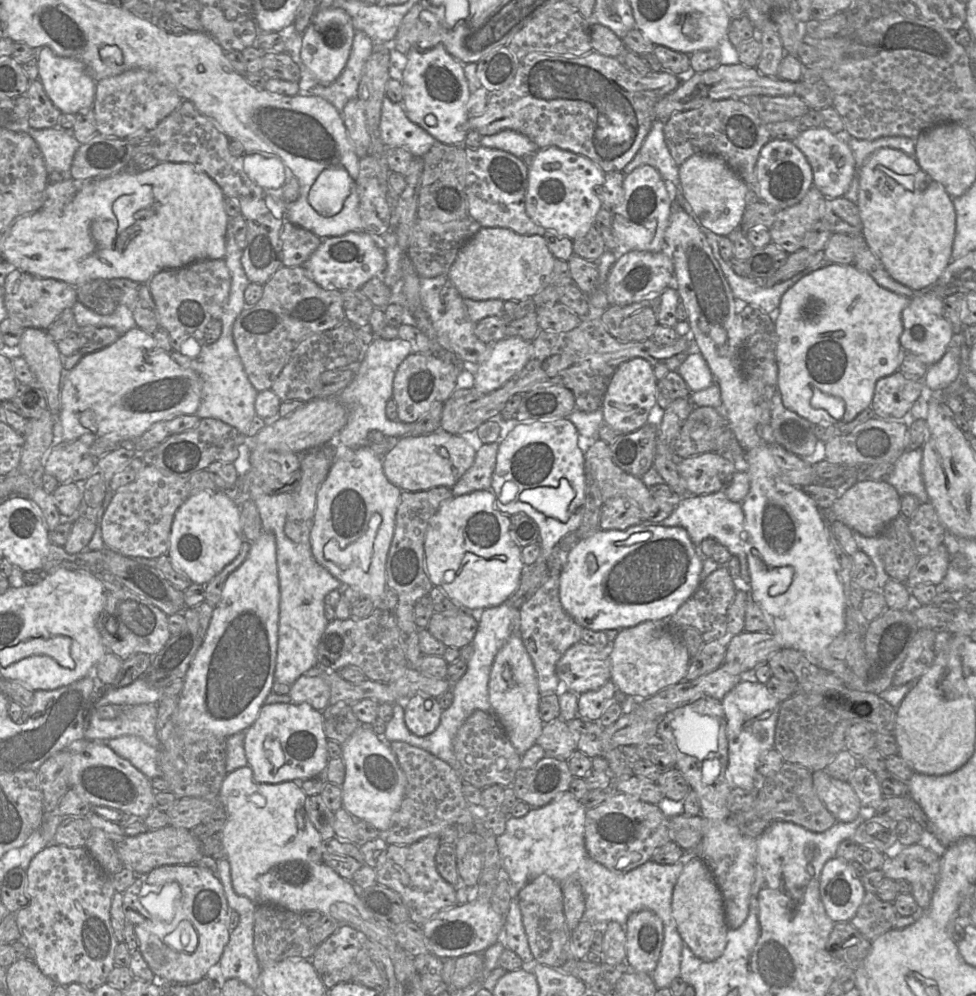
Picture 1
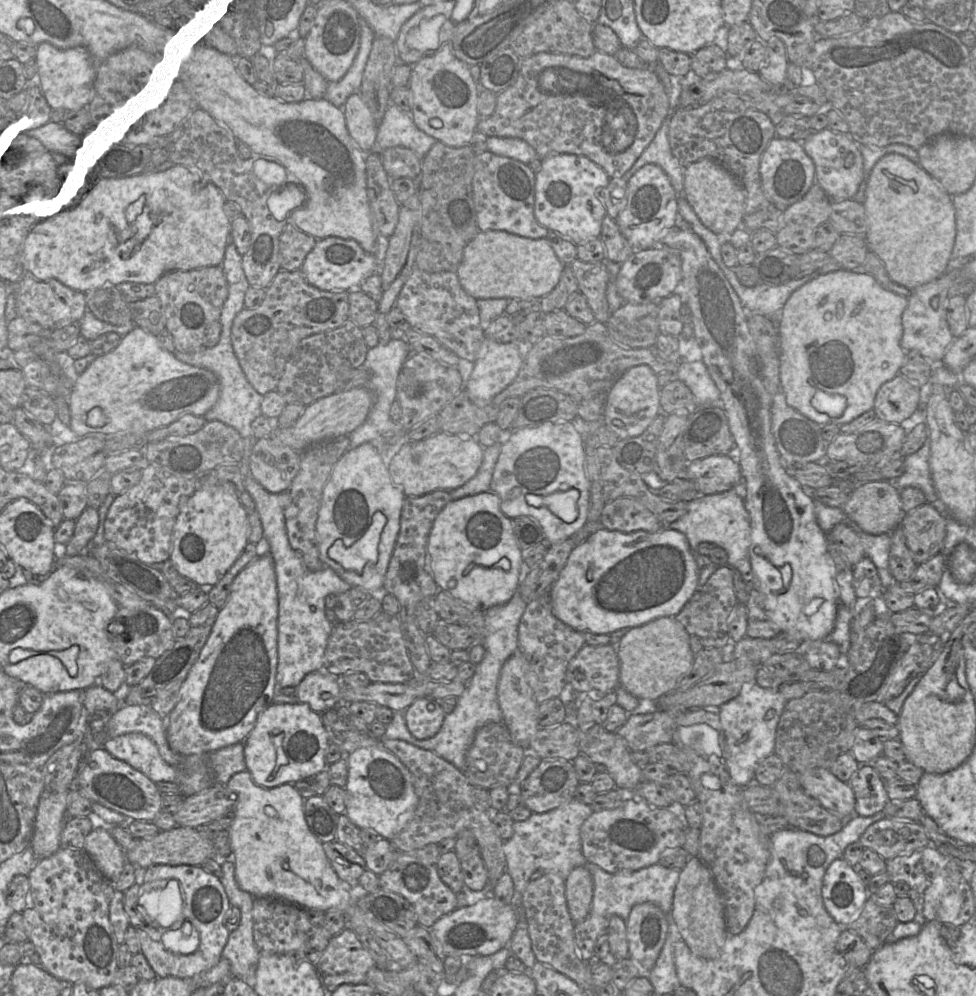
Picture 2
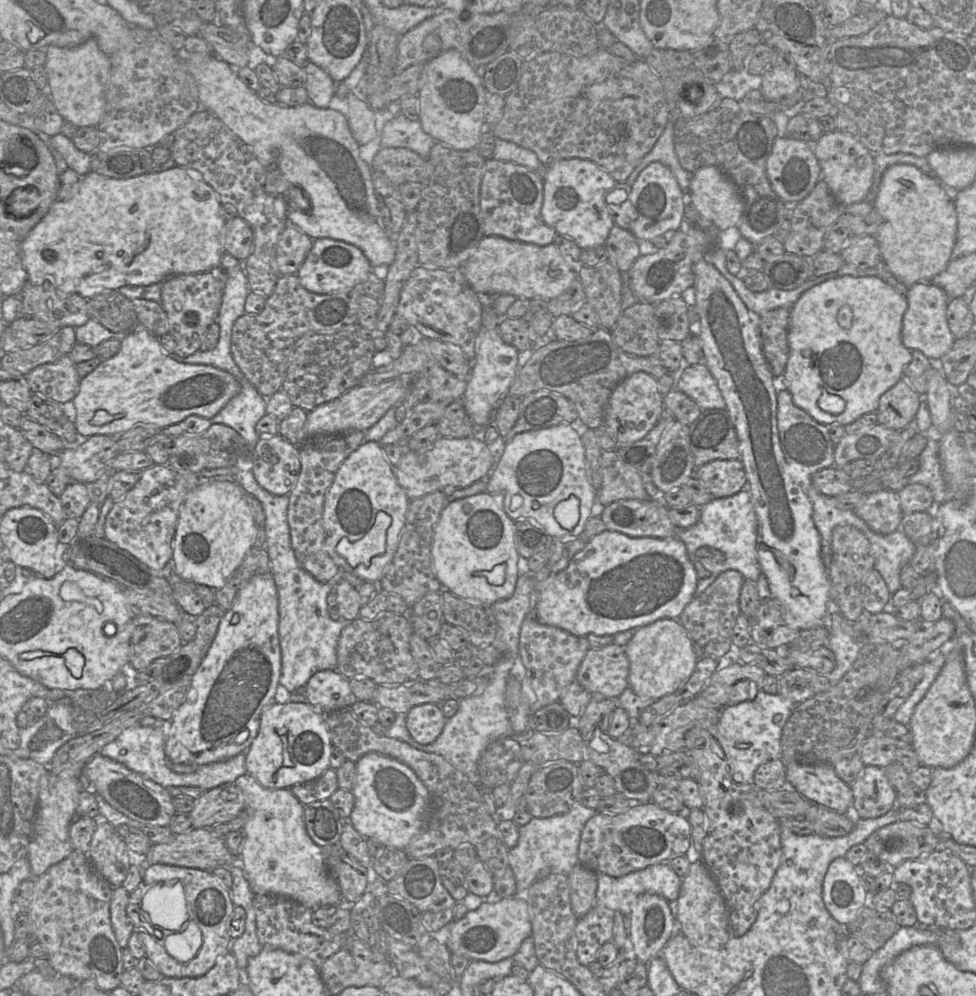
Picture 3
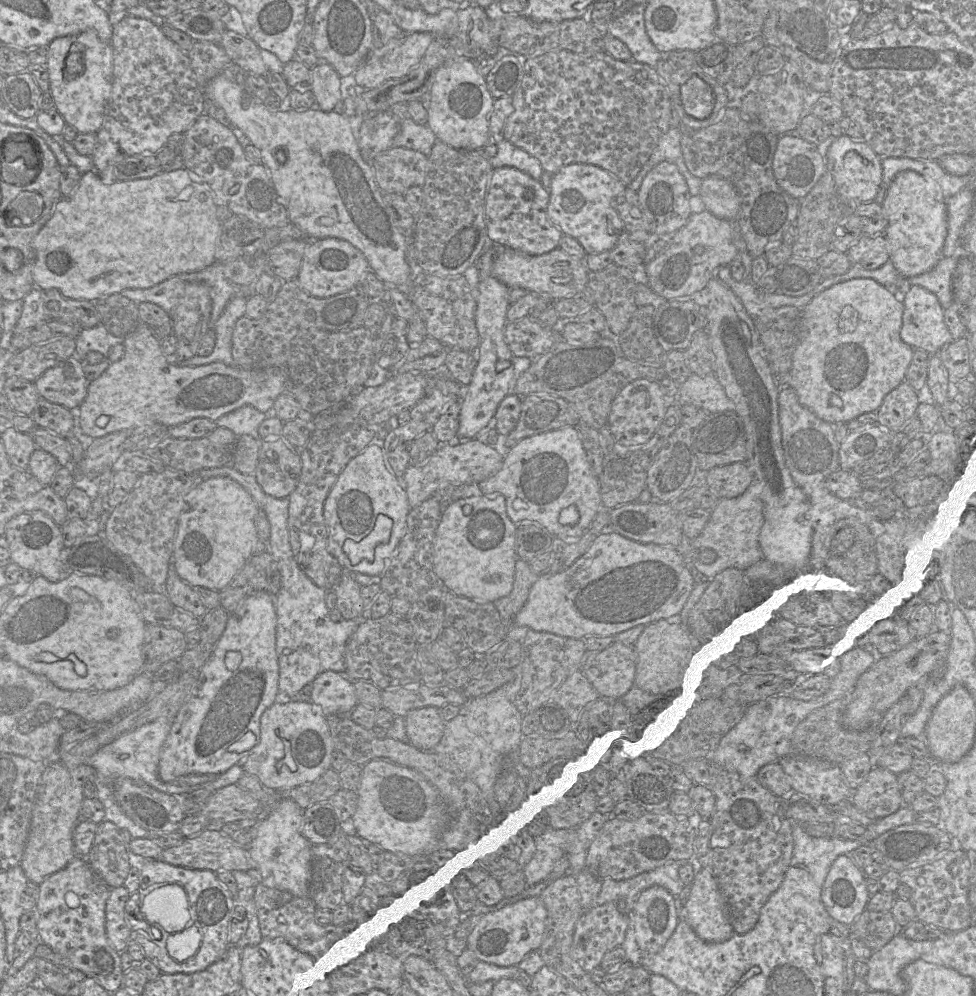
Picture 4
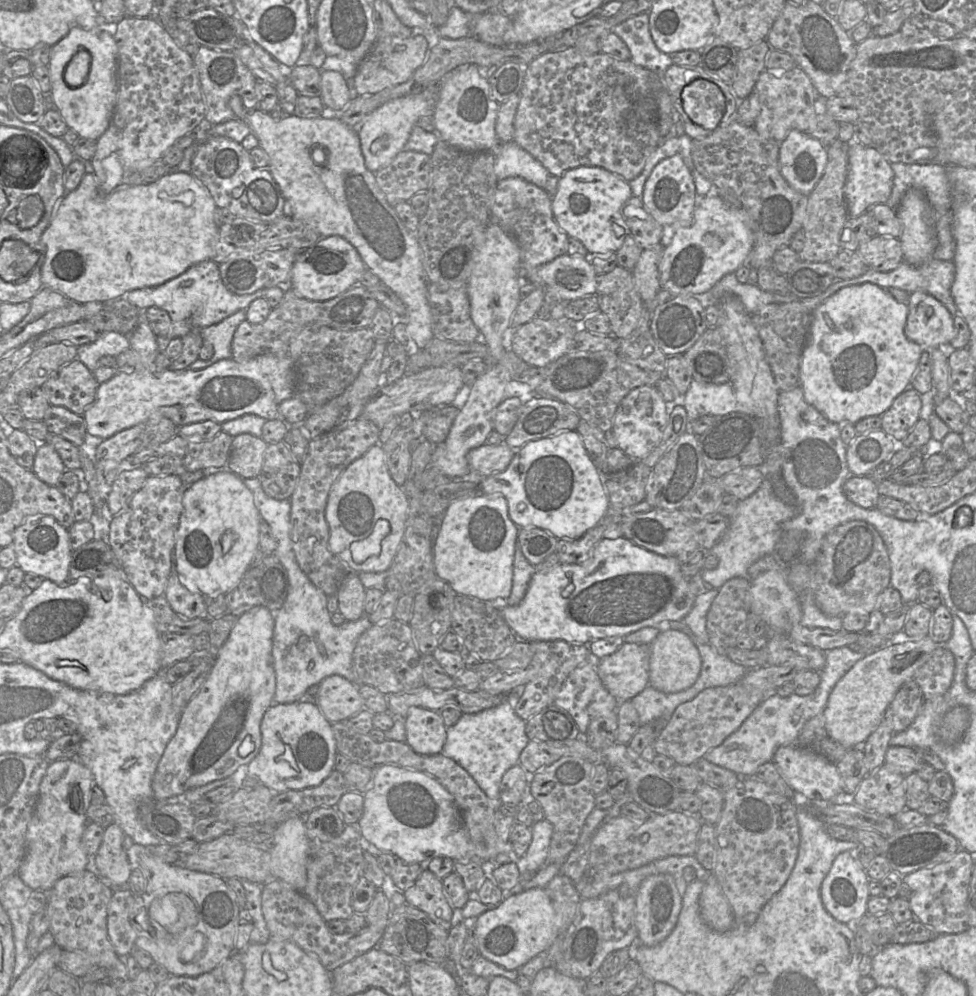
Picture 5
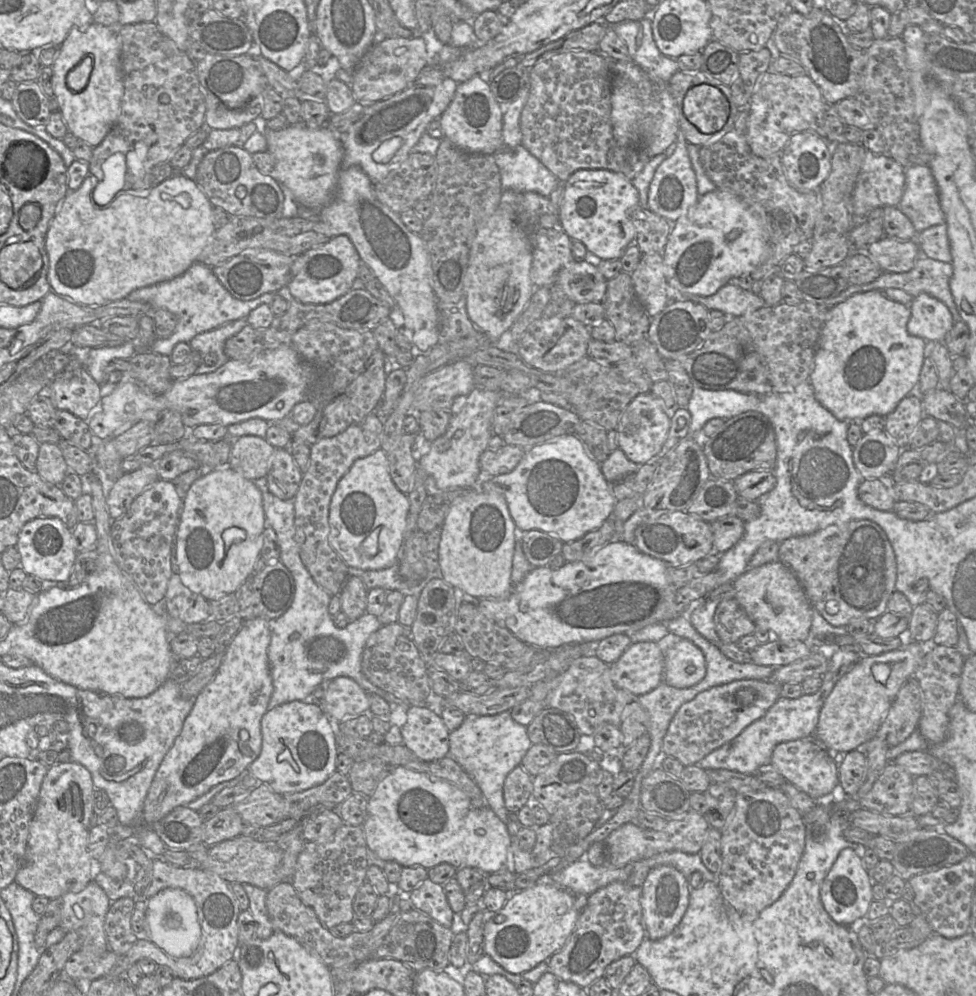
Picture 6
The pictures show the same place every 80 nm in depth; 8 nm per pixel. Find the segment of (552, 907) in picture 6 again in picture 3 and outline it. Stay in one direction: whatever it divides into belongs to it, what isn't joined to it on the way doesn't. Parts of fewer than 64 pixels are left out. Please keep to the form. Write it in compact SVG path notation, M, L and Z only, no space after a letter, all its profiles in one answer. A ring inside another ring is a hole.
M506 897L498 902L482 903L477 909L467 912L462 919L451 921L446 945L452 953L464 955L470 960L498 962L513 957L523 940L531 935L527 902L522 898Z

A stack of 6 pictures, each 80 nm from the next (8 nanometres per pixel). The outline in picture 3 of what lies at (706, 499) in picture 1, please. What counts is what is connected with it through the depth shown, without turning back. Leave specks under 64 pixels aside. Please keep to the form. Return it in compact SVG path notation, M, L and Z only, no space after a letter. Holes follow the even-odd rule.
M743 488L729 497L714 498L700 509L700 518L696 524L676 530L676 537L684 542L691 562L697 561L695 553L699 547L715 548L723 553L724 560L722 562L716 563L708 557L699 559L711 575L718 576L727 570L736 570L742 574L744 579L755 581L759 585L762 570L757 556L757 518L749 489Z

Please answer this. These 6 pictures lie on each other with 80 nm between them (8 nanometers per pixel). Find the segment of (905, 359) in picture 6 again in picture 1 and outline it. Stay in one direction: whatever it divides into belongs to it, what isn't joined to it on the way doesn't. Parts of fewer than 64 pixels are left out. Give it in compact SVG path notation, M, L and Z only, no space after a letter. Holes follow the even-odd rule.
M828 263L824 267L808 273L781 297L778 306L778 315L774 321L776 332L775 358L778 366L778 390L781 393L783 405L805 418L814 425L833 424L841 426L851 422L863 410L871 407L877 381L899 370L902 360L900 336L903 332L902 311L909 304L910 298L897 295L877 284L866 272L859 270L853 264Z

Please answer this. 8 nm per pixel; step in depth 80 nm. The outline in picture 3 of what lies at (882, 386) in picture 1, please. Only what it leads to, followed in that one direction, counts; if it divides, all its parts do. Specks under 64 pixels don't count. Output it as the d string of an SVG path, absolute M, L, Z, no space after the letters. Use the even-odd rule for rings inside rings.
M902 378L881 395L876 411L878 423L901 431L915 422L920 402L921 396Z

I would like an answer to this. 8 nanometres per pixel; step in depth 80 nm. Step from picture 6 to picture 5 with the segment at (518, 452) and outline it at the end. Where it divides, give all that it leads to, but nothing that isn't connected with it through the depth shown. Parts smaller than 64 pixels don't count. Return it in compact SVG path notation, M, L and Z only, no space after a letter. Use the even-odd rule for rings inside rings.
M502 443L496 446L482 445L469 451L467 461L471 472L488 477L504 471L510 464L515 451Z

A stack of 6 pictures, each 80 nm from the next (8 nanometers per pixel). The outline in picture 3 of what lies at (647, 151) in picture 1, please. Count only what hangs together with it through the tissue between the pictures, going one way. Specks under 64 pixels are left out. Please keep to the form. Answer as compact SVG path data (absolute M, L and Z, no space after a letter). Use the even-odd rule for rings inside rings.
M668 119L667 124L655 142L652 149L642 158L639 164L629 175L625 183L632 186L638 175L652 162L660 162L674 175L679 187L684 193L689 192L691 173L686 171L677 158L673 142L674 122Z

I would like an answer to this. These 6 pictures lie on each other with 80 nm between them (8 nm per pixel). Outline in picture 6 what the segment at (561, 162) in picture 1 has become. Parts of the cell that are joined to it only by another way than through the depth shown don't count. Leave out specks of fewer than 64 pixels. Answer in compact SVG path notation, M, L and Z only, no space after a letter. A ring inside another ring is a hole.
M580 169L564 184L564 196L559 209L559 220L567 235L581 241L587 250L601 260L620 259L627 247L635 242L636 230L627 218L627 210L639 204L639 193L632 181L622 173L606 169Z

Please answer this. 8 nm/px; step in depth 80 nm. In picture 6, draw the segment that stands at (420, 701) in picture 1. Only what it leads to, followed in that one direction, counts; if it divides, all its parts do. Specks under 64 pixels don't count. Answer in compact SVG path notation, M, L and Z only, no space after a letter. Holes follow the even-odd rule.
M409 706L401 734L402 744L422 761L436 761L449 754L450 732L436 708Z

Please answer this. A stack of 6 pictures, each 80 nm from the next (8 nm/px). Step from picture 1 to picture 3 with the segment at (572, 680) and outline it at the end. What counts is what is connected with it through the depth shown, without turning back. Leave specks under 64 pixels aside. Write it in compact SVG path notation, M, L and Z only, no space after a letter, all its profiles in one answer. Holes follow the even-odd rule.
M610 643L602 648L589 648L578 668L576 680L591 694L601 694L606 698L618 698L629 686L629 671L630 663L624 647Z

